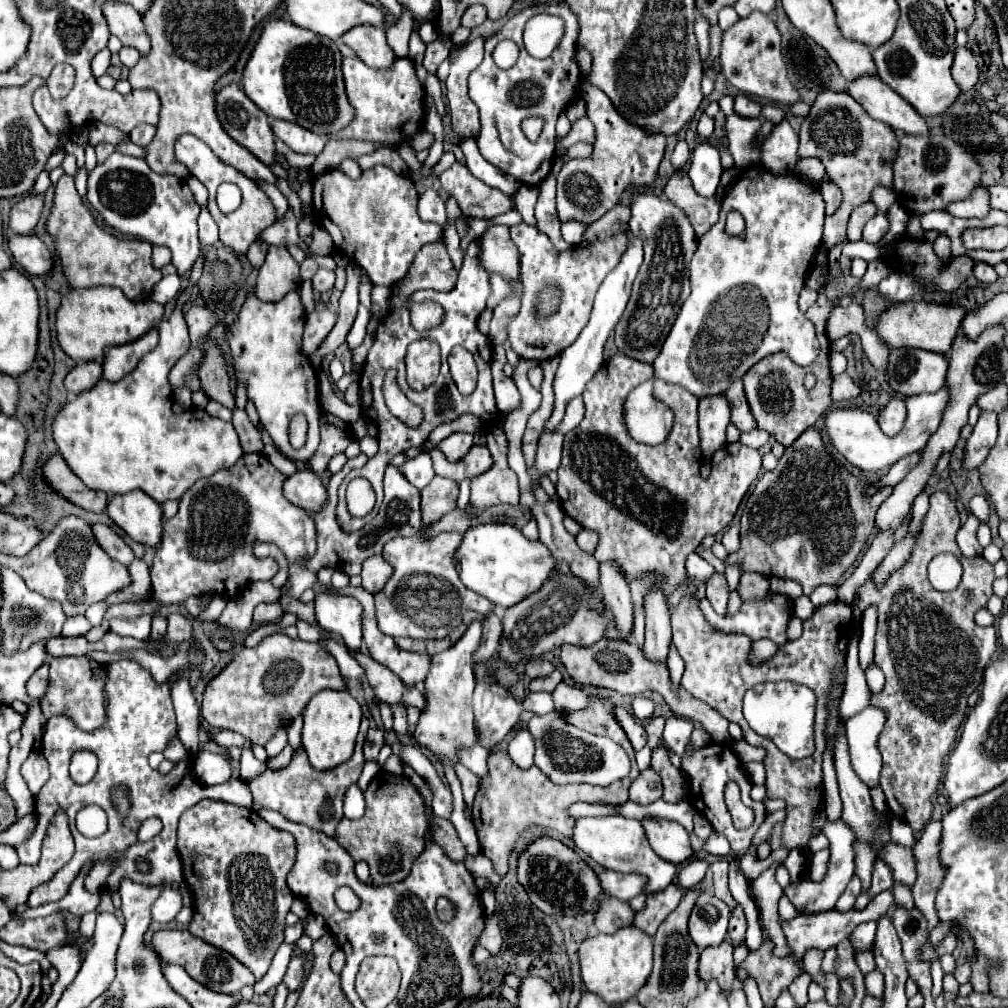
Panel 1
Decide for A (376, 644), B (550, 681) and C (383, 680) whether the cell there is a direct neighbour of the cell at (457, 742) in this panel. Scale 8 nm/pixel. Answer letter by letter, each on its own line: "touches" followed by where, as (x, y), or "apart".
A: touches (429, 668)
B: apart
C: touches (423, 702)

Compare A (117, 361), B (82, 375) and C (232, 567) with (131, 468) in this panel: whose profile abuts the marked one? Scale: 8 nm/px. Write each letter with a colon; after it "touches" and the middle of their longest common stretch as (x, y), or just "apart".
A: touches (138, 359)
B: touches (86, 389)
C: touches (210, 475)

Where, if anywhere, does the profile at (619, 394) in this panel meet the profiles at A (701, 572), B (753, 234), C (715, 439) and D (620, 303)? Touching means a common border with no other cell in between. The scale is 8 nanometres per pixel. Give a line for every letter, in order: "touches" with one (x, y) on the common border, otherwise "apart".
A: touches (684, 565)
B: touches (679, 385)
C: touches (698, 431)
D: touches (593, 377)

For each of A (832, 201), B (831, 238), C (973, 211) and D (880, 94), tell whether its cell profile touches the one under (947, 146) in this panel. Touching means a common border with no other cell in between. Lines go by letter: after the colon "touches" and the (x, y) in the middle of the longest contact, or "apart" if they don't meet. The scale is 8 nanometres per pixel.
A: apart
B: touches (893, 158)
C: touches (961, 200)
D: touches (911, 133)

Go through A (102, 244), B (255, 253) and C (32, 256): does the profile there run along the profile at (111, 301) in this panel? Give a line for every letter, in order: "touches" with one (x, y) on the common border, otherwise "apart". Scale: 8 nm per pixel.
A: touches (113, 287)
B: apart
C: apart

